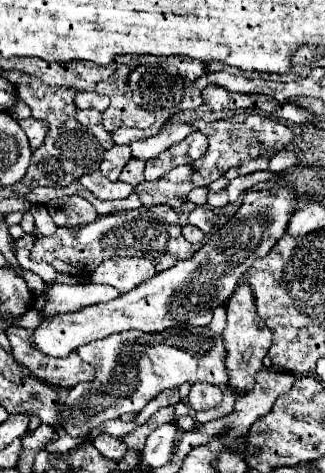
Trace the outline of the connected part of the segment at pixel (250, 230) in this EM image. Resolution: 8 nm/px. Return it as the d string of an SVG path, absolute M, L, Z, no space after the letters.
M279 187L277 191L249 191L235 217L231 217L217 233L213 233L211 239L199 251L195 251L191 259L179 261L177 265L157 273L143 285L137 285L129 293L123 293L109 303L89 305L87 309L79 309L75 313L45 317L33 331L31 345L43 355L67 357L85 343L129 329L161 333L169 327L181 325L209 325L213 309L223 305L233 295L241 275L247 273L255 259L265 257L285 235L295 205L297 199L289 187Z

